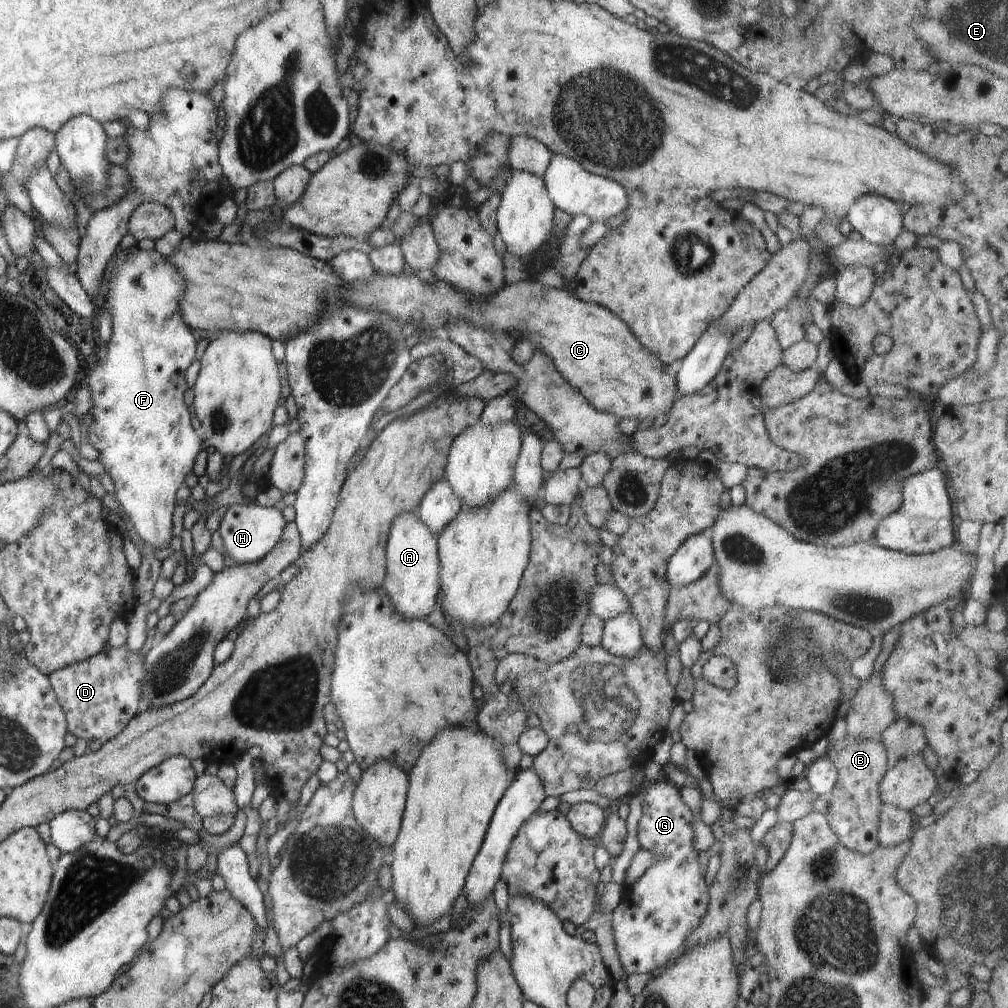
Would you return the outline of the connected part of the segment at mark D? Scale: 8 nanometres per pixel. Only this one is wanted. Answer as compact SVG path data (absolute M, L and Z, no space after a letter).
M110 644L98 655L68 665L50 675L59 704L67 713L72 736L102 742L122 734L127 724L143 709L143 682L146 678L144 659L139 651L130 652L126 645L114 648Z

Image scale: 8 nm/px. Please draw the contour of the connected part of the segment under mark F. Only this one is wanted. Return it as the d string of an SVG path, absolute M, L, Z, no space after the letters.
M138 249L132 254L126 254L126 250L116 255L116 260L112 262L112 271L108 282L108 291L105 296L106 308L112 314L112 338L108 344L108 352L103 360L99 360L98 364L91 368L86 381L83 384L88 385L91 398L94 405L90 408L89 413L93 416L92 422L87 429L89 443L92 444L95 450L98 450L98 462L104 466L106 473L110 475L114 484L114 496L122 506L125 513L125 518L129 522L129 527L134 532L134 535L141 541L150 544L153 548L166 548L170 545L172 540L172 513L175 506L178 504L176 500L176 492L182 486L186 477L193 473L194 464L198 453L204 448L201 432L198 430L195 417L192 409L184 403L184 392L186 380L184 380L184 372L190 366L192 360L195 359L196 344L198 341L194 338L194 332L189 326L184 324L182 316L180 316L179 304L180 300L184 298L184 276L166 260L166 257L156 249L142 250Z

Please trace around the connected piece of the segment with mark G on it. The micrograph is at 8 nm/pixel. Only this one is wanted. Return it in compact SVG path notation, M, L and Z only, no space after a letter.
M645 781L640 792L642 815L638 823L637 837L640 848L654 854L654 864L624 891L620 904L612 913L612 934L625 976L652 973L666 967L688 940L688 934L702 922L709 905L709 887L701 874L698 861L701 852L694 846L694 820L692 810L686 806L679 789L666 782Z

